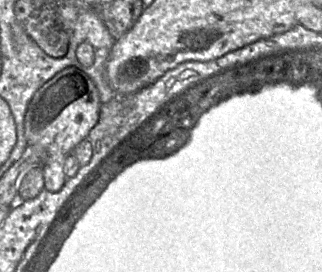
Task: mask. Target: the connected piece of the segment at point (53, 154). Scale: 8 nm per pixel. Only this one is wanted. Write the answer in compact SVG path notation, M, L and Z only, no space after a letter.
M76 67L58 72L30 99L25 111L24 135L29 146L41 146L47 152L47 160L42 167L46 191L58 192L64 185L65 160L98 122L101 104L99 92L90 76Z

